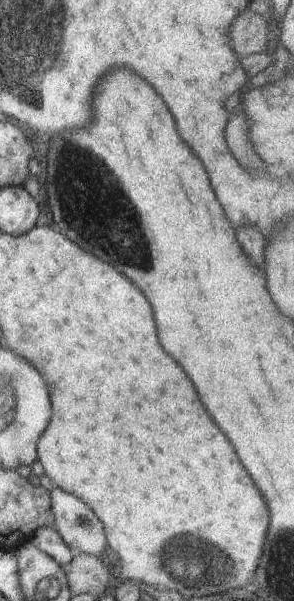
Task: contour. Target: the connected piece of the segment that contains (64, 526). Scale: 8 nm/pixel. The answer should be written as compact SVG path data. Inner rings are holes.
M60 487L50 492L50 506L55 516L54 529L69 548L101 558L108 542L104 526L94 511Z

